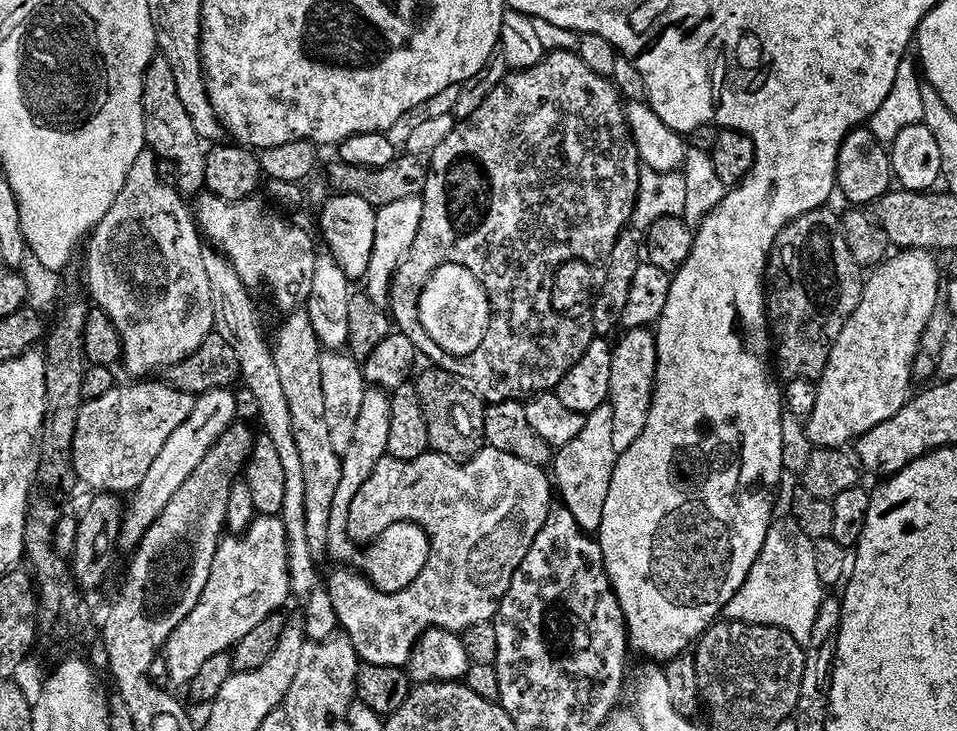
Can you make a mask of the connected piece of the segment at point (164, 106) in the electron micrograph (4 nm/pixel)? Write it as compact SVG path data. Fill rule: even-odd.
M157 56L148 68L144 86L145 103L149 110L147 143L159 159L173 162L178 168L180 174L174 182L178 191L186 198L195 198L205 191L209 183L207 164L210 148L194 126L193 119L178 94L178 73L175 67L175 57Z

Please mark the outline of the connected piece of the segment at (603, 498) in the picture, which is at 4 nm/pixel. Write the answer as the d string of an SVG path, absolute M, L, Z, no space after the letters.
M603 406L587 417L587 426L568 445L561 447L554 456L554 484L558 489L558 496L562 499L563 507L568 508L577 519L581 530L589 534L603 533L606 528L606 509L609 507L608 495L610 494L611 480L614 478L618 453L614 446L614 418L611 407Z

